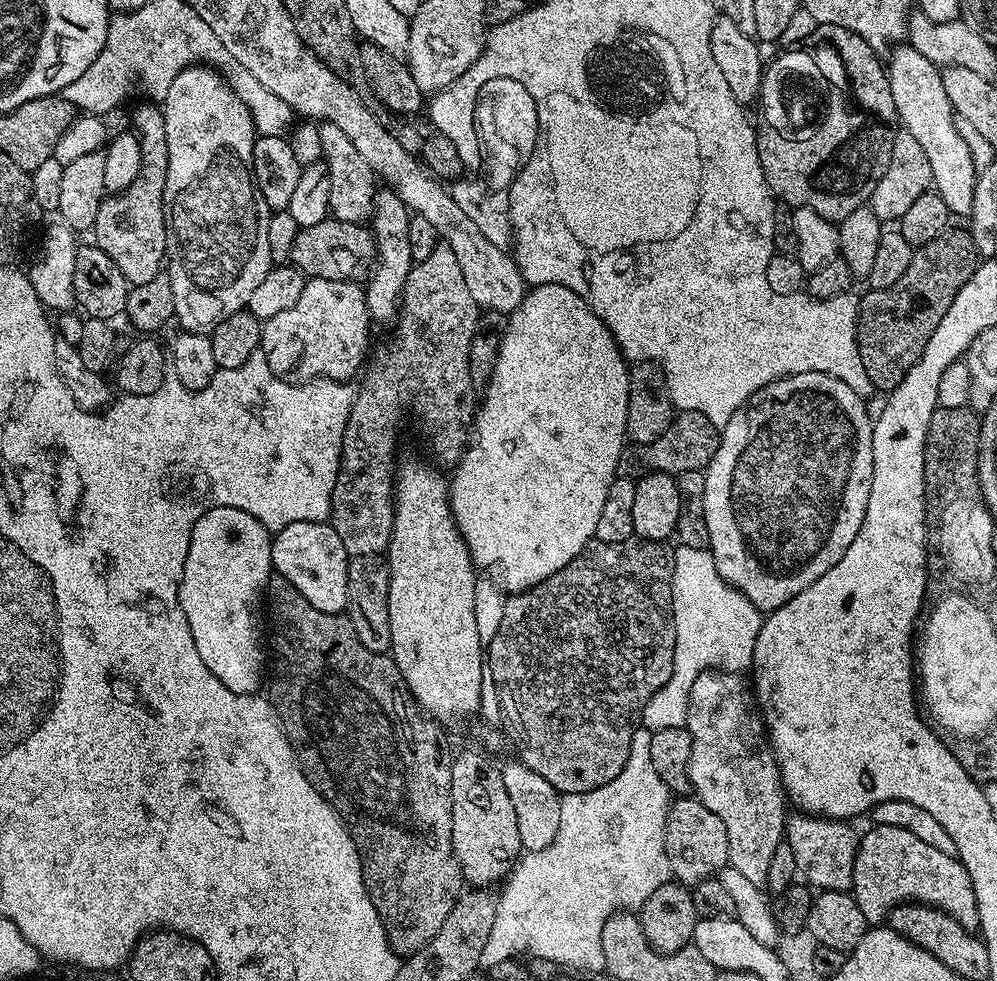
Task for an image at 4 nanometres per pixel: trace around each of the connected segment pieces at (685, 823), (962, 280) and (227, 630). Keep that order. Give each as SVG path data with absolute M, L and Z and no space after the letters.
M680 796L669 805L664 842L672 877L685 886L711 879L728 864L729 838L726 837L726 826L722 818L707 810L705 804L695 797Z
M953 227L938 234L930 242L913 251L910 267L894 286L865 291L856 309L856 345L866 366L866 378L870 378L877 393L887 394L898 387L902 378L922 358L930 334L938 330L942 314L950 310L950 302L966 286L978 263L978 253L972 241L971 231Z
M211 508L206 514L202 514L202 518L198 518L198 522L194 526L192 537L190 538L190 550L186 554L186 566L180 579L182 614L186 614L186 622L190 626L190 634L194 638L194 646L198 646L198 654L202 658L202 662L206 662L206 670L210 670L210 674L214 674L214 678L218 678L218 682L222 682L222 686L226 686L226 690L243 696L251 696L261 691L260 667L264 664L264 652L260 649L260 624L262 628L262 601L266 596L268 579L274 574L272 567L272 538L273 533L266 526L262 526L262 522L258 522L258 518L246 514L246 510Z

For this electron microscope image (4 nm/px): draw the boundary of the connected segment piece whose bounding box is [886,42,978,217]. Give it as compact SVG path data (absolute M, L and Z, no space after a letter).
M908 42L901 43L886 60L886 75L890 94L894 94L894 106L903 131L909 132L922 146L926 162L930 162L934 190L942 198L953 217L967 217L972 211L974 186L978 171L971 158L970 148L964 133L958 125L957 117L952 111L950 98L946 98L946 86L941 69L928 61Z

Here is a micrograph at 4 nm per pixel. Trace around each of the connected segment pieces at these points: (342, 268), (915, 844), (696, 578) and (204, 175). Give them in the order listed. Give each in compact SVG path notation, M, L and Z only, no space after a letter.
M329 218L318 222L318 226L299 229L294 238L291 253L291 263L304 273L305 277L313 280L350 280L360 282L369 275L370 265L376 258L376 238L364 224L354 222L342 222L335 218Z
M872 826L869 829L868 833L860 836L860 847L856 849L850 889L850 895L858 902L858 910L862 910L862 918L866 918L869 925L883 925L893 908L915 902L945 912L966 929L972 930L977 927L978 906L974 890L970 886L970 876L966 874L956 856L942 854L942 850L934 850L934 846L922 842L922 838L914 838L910 830L902 830L899 826Z
M677 551L672 560L672 625L676 631L676 649L674 650L674 670L670 682L662 686L650 698L642 716L643 727L657 732L671 728L683 728L688 722L688 695L692 684L700 674L709 670L744 674L752 667L754 642L760 633L762 613L751 604L741 592L734 590L718 574L714 566L711 551Z
M193 66L182 70L178 78L170 86L166 98L162 102L162 127L166 134L166 146L168 147L168 169L164 179L164 225L166 226L166 271L169 273L170 284L174 290L175 319L180 320L179 327L186 332L211 333L212 329L218 327L223 320L230 318L230 314L243 312L247 309L250 294L262 286L269 268L273 267L270 254L270 243L267 241L267 219L261 218L261 201L258 199L256 181L252 174L252 151L258 139L256 128L250 118L250 110L228 87L228 81L219 72L207 66Z

